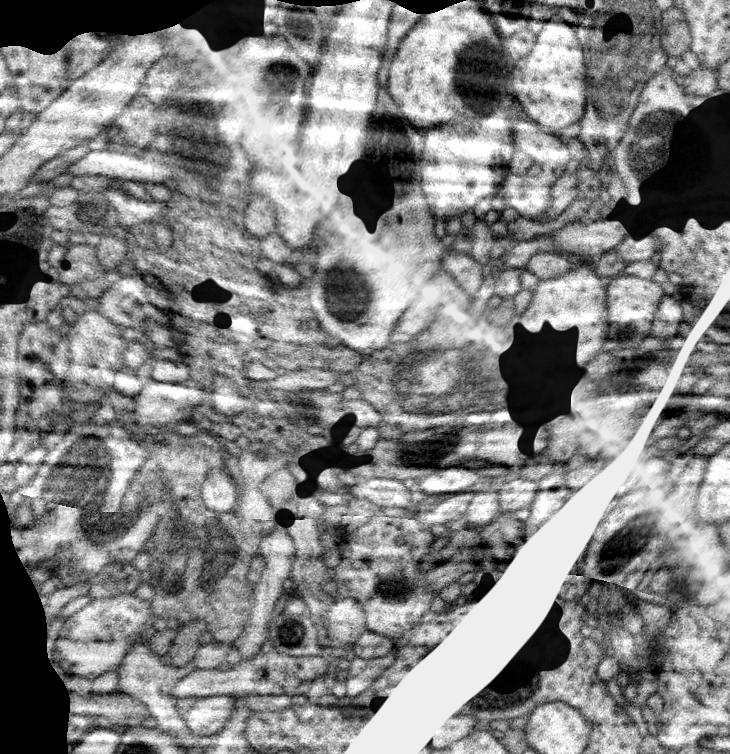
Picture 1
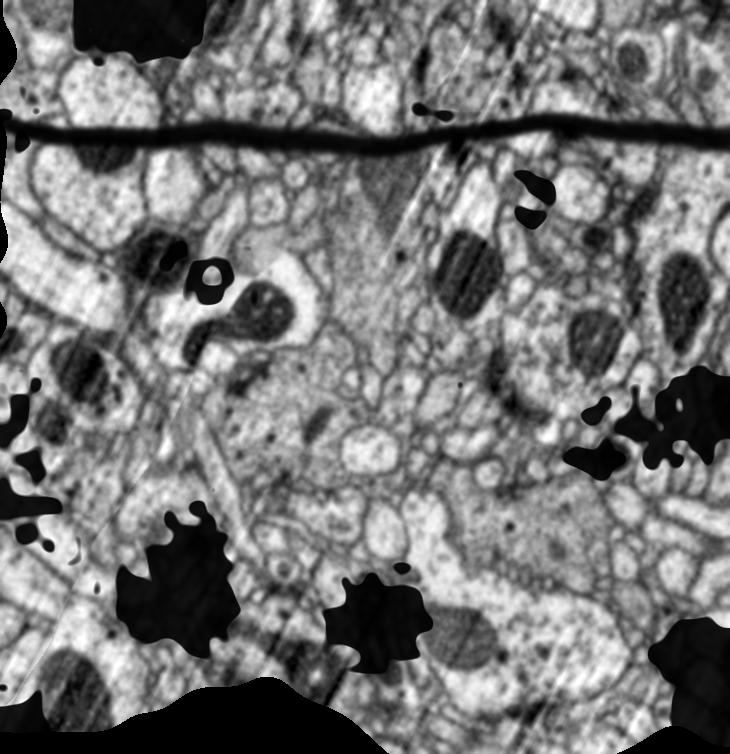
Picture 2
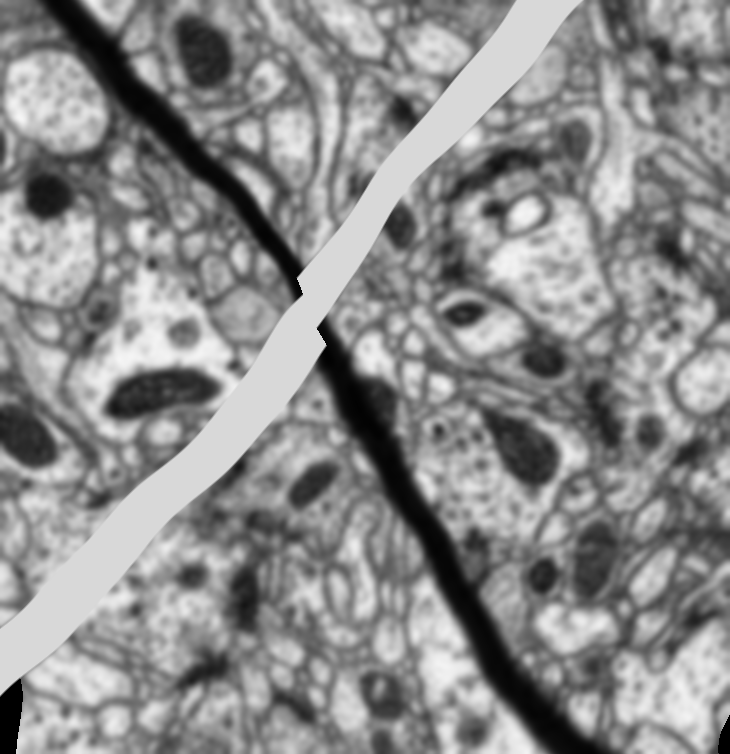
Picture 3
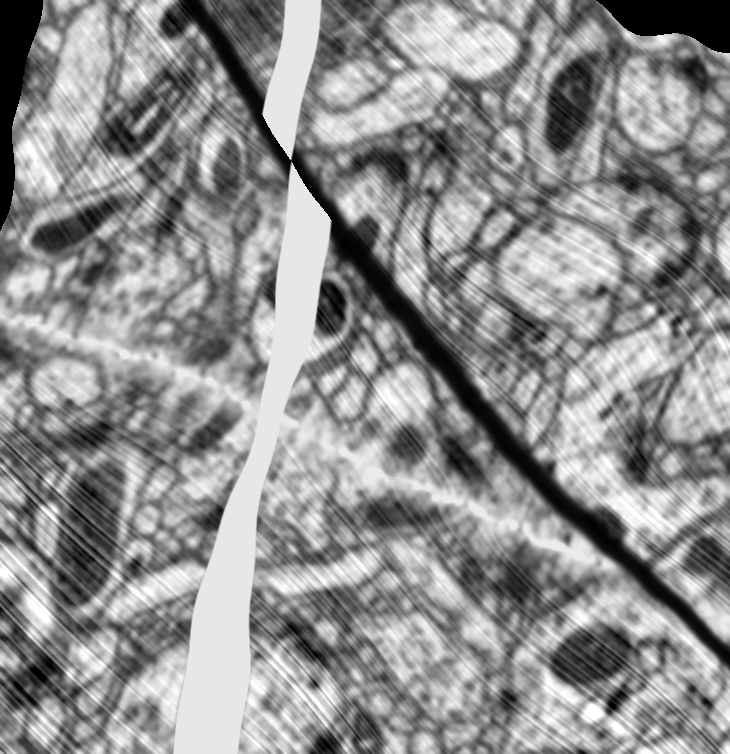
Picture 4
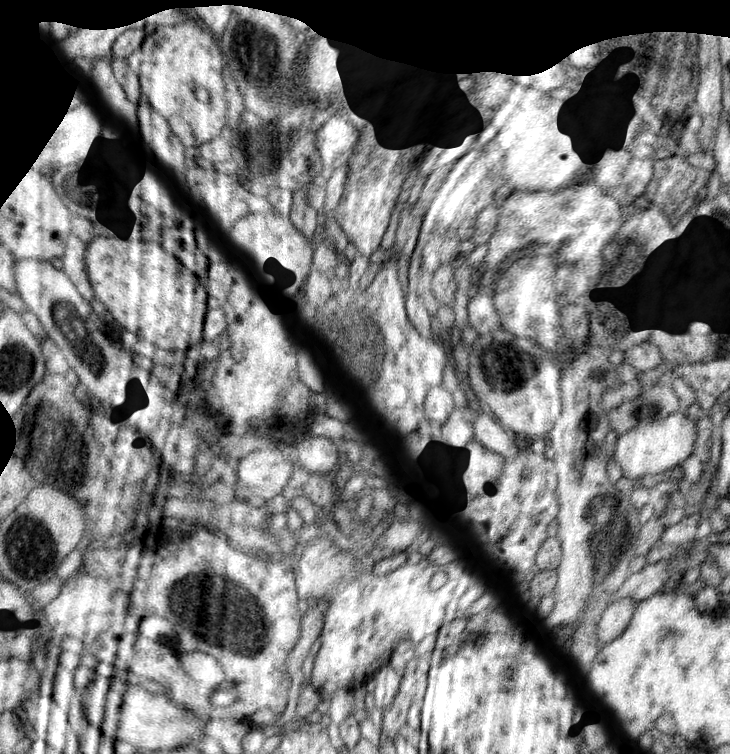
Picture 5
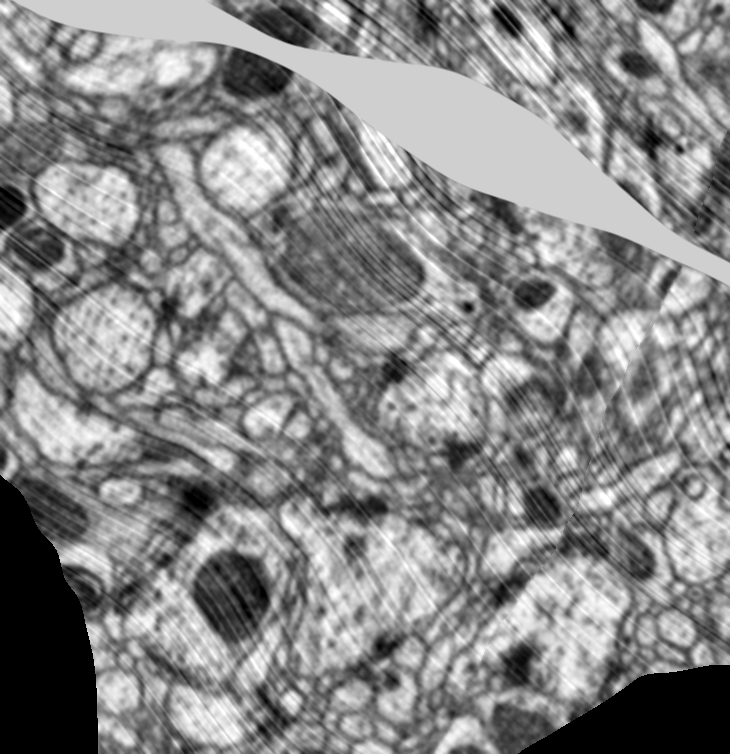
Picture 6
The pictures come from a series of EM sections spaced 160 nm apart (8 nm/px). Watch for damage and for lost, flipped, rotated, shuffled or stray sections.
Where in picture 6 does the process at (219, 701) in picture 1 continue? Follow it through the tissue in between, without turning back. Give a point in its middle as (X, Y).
(676, 627)

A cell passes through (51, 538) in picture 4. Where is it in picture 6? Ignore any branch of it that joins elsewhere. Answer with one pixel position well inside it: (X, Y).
(657, 506)

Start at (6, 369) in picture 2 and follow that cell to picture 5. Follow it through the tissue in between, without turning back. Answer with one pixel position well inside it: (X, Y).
(8, 486)

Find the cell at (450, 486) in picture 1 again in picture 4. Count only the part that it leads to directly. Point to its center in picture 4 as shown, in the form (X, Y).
(346, 403)

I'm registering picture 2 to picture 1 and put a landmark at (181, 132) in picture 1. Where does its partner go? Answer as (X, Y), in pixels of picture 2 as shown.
(103, 481)

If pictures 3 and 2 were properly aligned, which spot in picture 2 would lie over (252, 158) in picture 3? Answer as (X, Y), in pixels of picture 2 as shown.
(342, 125)

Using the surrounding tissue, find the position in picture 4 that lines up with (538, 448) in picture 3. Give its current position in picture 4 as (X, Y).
(192, 439)

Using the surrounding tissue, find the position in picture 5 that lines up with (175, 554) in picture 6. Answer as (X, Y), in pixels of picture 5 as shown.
(160, 552)

